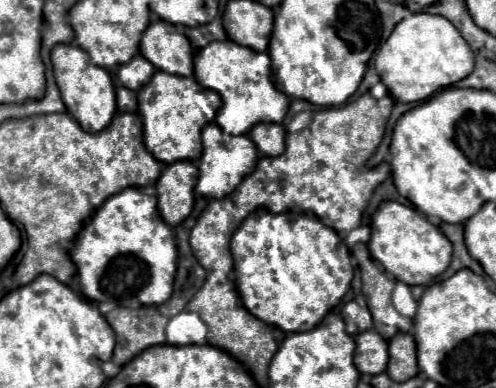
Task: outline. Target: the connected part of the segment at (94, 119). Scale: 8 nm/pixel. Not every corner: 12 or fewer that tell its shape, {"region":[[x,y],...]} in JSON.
{"region":[[75,45],[51,51],[67,113],[85,129],[111,123],[107,69]]}

